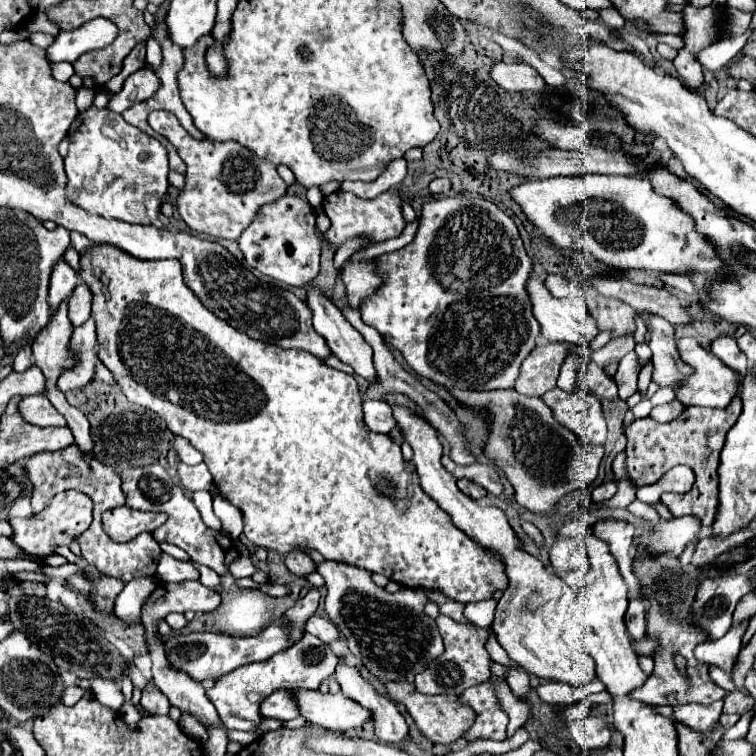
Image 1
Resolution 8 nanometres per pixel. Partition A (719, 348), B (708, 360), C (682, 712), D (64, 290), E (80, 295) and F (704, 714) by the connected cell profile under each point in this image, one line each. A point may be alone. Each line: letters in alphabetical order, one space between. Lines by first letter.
A
B
C F
D
E

